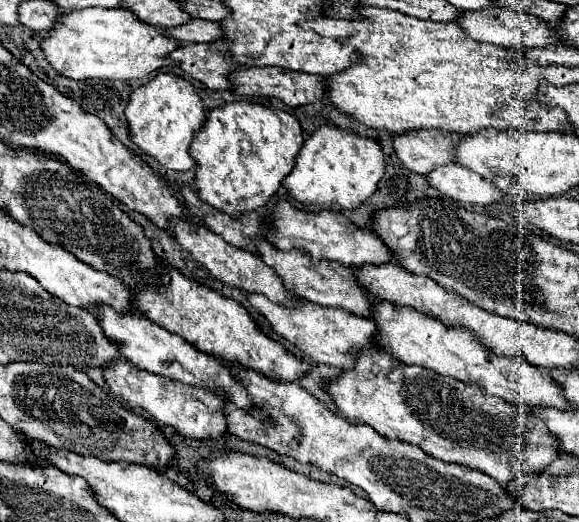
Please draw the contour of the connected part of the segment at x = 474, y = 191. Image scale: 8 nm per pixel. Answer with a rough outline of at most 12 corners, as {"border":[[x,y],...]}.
{"border":[[457,163],[427,177],[459,203],[485,207],[507,197]]}

